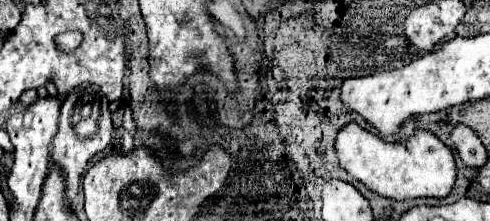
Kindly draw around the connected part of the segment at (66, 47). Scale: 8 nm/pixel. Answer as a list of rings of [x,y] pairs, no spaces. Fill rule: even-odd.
[[[65,32],[57,36],[57,48],[61,48],[61,52],[73,52],[77,44],[81,44],[81,32]]]

